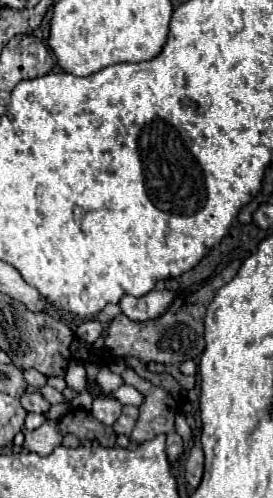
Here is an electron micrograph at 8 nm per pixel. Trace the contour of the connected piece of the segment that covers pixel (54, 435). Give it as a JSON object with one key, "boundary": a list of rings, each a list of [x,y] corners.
{"boundary":[[[46,420],[40,428],[32,432],[24,432],[26,440],[23,447],[30,452],[36,452],[38,456],[48,456],[56,446],[62,444],[62,432],[56,422]]]}

